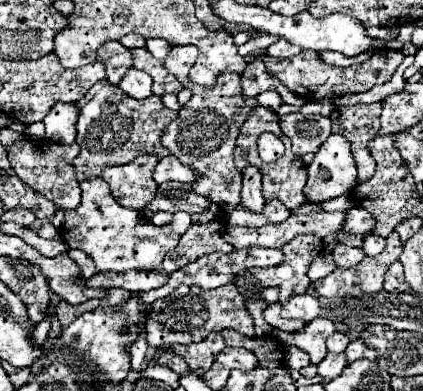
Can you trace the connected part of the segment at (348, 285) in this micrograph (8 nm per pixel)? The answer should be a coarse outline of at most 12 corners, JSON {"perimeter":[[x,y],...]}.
{"perimeter":[[389,233],[387,247],[359,265],[315,281],[319,297],[373,295],[399,259],[403,243]]}

